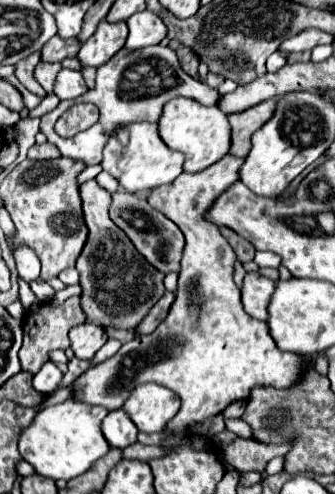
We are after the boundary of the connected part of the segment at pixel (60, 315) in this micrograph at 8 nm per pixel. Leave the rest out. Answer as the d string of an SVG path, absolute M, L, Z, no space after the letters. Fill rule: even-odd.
M72 296L68 298L62 306L52 308L52 306L42 306L38 312L28 312L24 316L24 346L20 350L20 364L22 370L28 370L32 374L36 374L40 370L40 366L48 360L48 352L50 350L66 350L70 346L70 338L68 332L72 326L78 326L86 322L86 316L80 308L80 298Z

